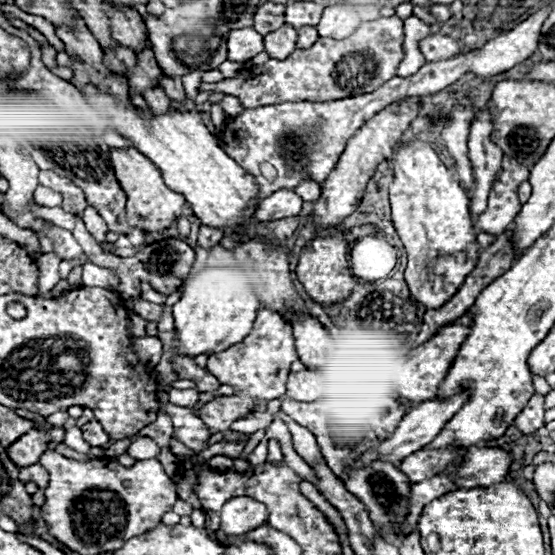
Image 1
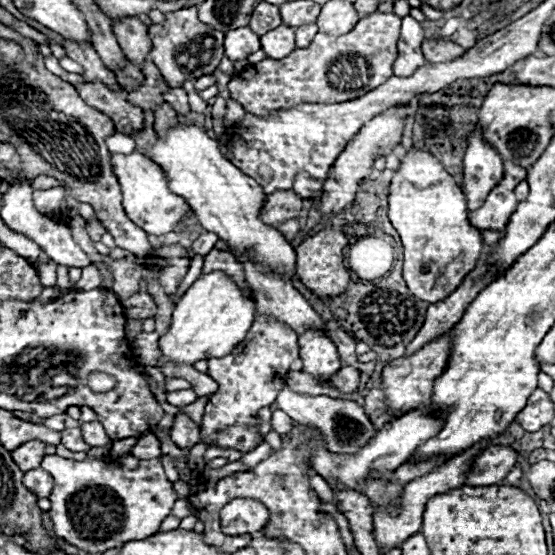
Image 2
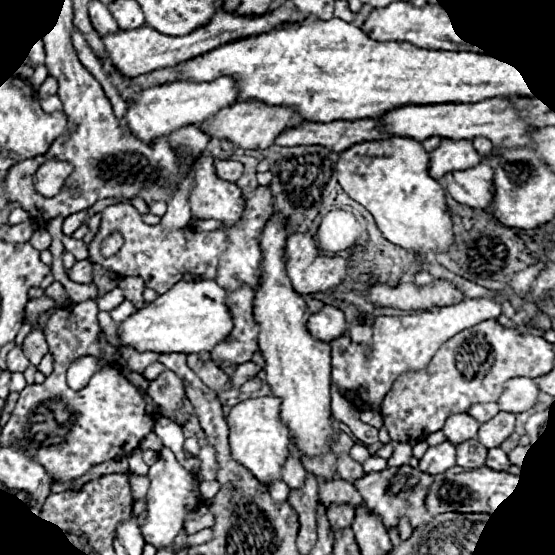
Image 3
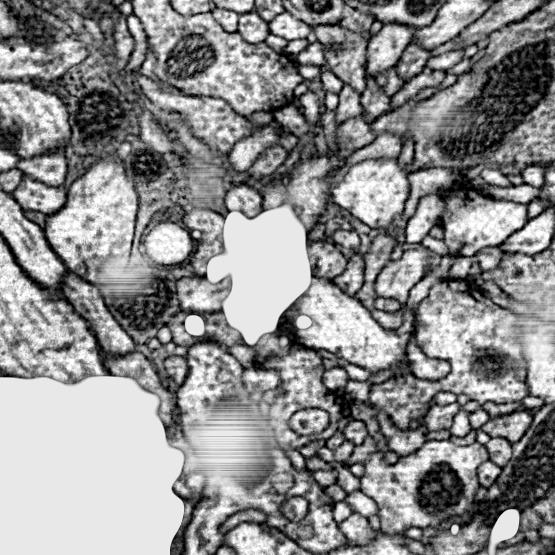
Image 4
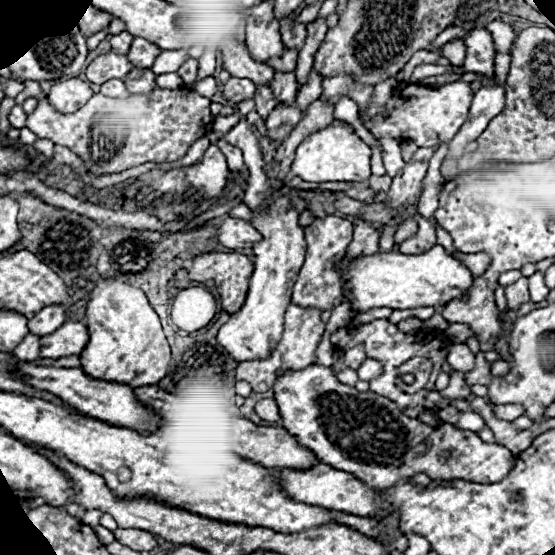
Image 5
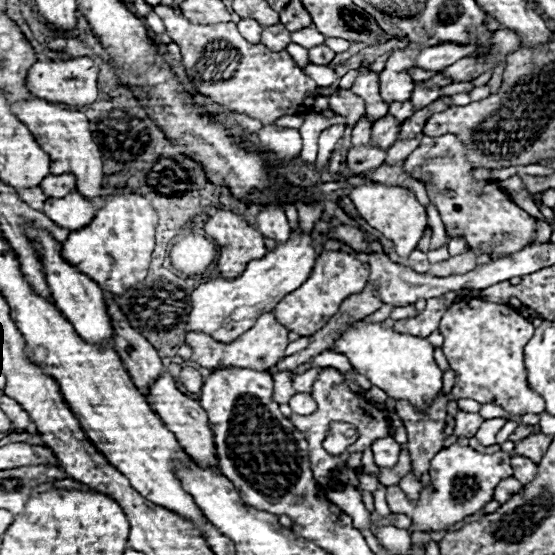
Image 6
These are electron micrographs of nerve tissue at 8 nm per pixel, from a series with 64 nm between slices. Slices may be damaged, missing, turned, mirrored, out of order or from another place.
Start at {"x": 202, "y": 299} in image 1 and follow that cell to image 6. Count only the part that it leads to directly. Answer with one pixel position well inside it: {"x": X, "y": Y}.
{"x": 405, "y": 367}

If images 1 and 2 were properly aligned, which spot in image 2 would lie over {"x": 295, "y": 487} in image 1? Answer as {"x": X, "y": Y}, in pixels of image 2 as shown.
{"x": 297, "y": 487}

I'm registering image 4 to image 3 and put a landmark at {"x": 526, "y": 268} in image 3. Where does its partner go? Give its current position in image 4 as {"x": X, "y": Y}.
{"x": 84, "y": 70}

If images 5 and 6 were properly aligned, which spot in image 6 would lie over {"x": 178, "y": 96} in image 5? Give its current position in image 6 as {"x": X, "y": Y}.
{"x": 298, "y": 72}

